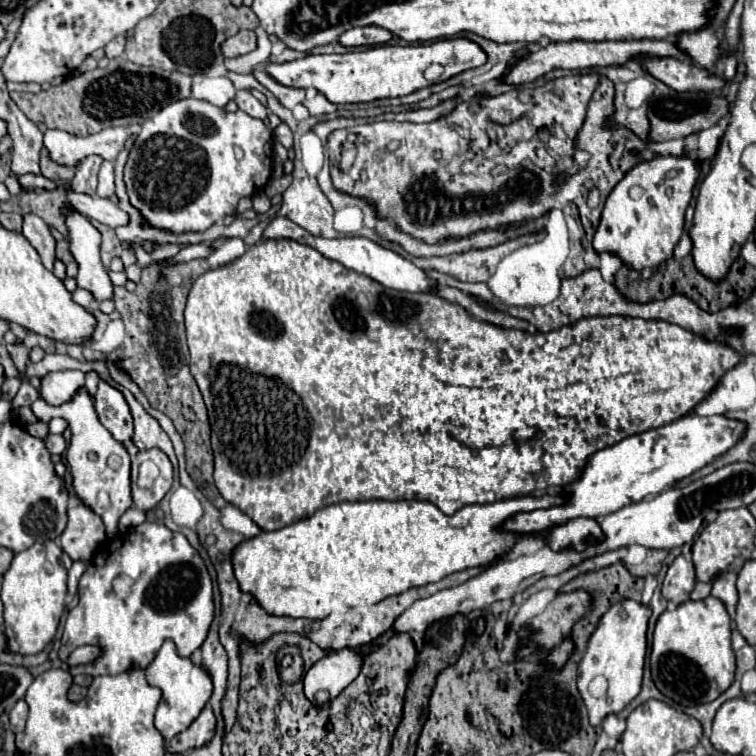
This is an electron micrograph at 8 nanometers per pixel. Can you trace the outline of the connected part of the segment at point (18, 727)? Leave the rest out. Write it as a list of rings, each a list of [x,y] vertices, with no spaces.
[[[18,700],[10,712],[10,730],[16,734],[22,732],[26,726],[26,718],[28,718],[28,704],[24,700]]]

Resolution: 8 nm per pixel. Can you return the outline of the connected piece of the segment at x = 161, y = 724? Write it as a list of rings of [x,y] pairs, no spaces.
[[[166,640],[162,644],[162,648],[156,654],[156,658],[146,668],[146,680],[148,680],[150,686],[156,686],[156,688],[162,690],[162,700],[158,704],[154,724],[162,732],[166,742],[170,742],[176,734],[186,730],[198,718],[200,710],[210,700],[212,688],[214,688],[210,674],[202,666],[196,666],[190,658],[182,658],[176,652],[176,646],[174,646],[172,640]]]

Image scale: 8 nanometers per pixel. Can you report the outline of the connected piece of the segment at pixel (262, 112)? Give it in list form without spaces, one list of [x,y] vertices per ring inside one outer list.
[[[238,90],[234,102],[238,104],[240,110],[244,110],[246,114],[250,114],[252,118],[266,120],[266,116],[268,116],[268,110],[266,110],[266,108],[264,108],[264,106],[262,106],[262,104],[248,92],[248,90]]]

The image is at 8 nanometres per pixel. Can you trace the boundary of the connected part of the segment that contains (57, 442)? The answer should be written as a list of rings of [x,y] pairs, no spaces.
[[[50,434],[46,438],[46,448],[50,450],[50,454],[62,454],[66,448],[66,440],[60,434]]]

